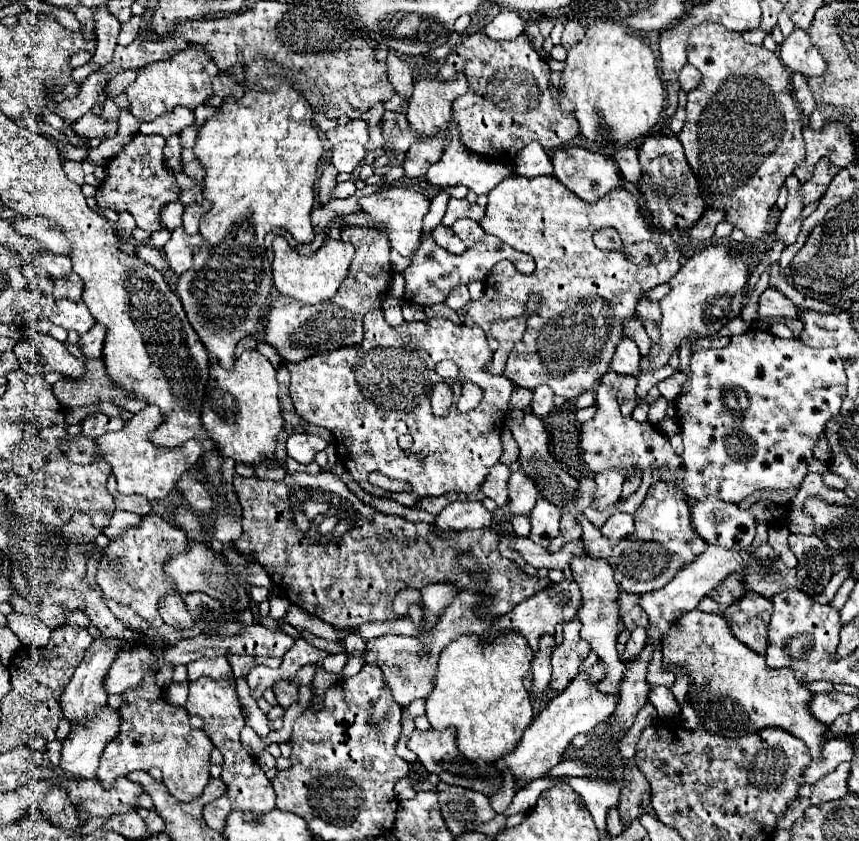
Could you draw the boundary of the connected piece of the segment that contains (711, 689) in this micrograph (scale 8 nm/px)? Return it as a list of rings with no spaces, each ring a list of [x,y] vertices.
[[[699,609],[685,613],[677,623],[673,623],[669,635],[661,643],[661,651],[663,651],[663,671],[669,671],[669,665],[681,665],[677,673],[689,677],[691,683],[689,691],[693,693],[689,703],[695,709],[705,731],[713,735],[741,737],[743,733],[755,733],[765,727],[781,727],[799,737],[801,741],[805,741],[813,759],[817,759],[817,755],[821,753],[821,747],[827,741],[825,735],[827,727],[823,723],[817,723],[817,719],[809,715],[809,709],[805,709],[805,701],[809,701],[809,695],[813,693],[805,685],[801,685],[801,681],[795,679],[795,673],[791,669],[767,667],[763,655],[749,651],[749,647],[745,647],[731,635],[725,617],[717,613],[703,613]]]

